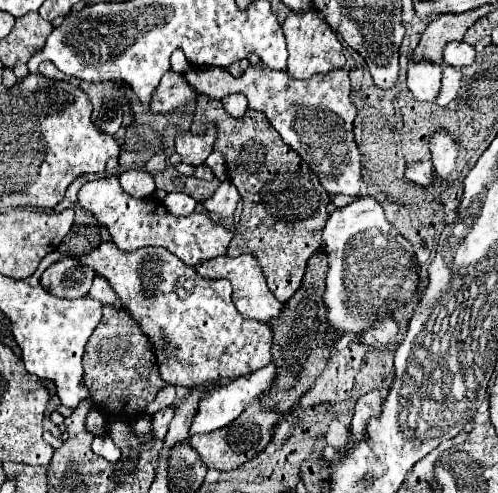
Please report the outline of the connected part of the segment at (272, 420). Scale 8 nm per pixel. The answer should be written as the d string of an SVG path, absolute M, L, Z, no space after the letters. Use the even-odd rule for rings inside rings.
M259 401L253 403L253 407L247 407L247 411L237 417L231 425L205 433L205 435L191 435L189 445L199 453L201 461L205 463L207 469L217 469L217 471L231 471L249 459L253 459L257 453L261 453L269 441L271 441L271 429L277 423L277 413L275 411L265 411Z

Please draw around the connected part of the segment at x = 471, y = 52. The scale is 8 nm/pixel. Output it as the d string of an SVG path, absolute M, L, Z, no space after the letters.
M449 43L443 51L443 59L447 65L453 65L453 67L465 67L465 65L471 65L475 61L475 49L467 43Z

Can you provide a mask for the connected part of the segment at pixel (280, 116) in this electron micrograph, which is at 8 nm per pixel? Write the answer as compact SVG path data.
M265 65L249 67L241 77L233 77L221 67L191 67L185 73L187 81L199 93L211 99L223 99L231 93L243 93L249 109L261 111L277 129L283 141L293 147L311 171L319 177L329 197L345 193L357 197L361 191L361 155L353 141L355 105L349 99L351 81L345 69L335 69L325 75L313 75L295 81L285 71L273 71Z

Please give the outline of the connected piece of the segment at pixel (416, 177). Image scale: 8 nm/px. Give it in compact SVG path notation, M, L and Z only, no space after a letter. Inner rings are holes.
M419 161L415 165L407 165L407 179L413 181L413 183L417 183L417 185L429 187L433 183L431 161Z

